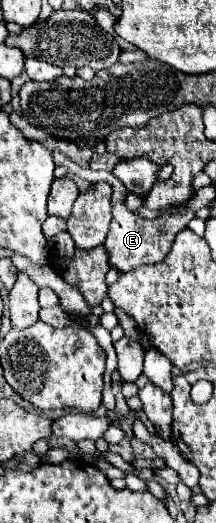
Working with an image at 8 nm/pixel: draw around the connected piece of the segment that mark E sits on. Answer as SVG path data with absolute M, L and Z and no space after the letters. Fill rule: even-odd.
M54 152L54 164L56 164L56 166L64 166L64 168L68 170L68 174L78 174L78 176L82 176L84 180L91 184L108 182L108 184L112 184L112 188L116 188L114 196L112 196L112 222L110 222L110 232L108 232L108 236L106 236L104 246L106 246L106 250L110 252L110 264L116 266L116 268L122 270L122 272L130 272L132 268L138 268L140 264L156 264L156 262L164 260L164 258L168 256L172 244L174 244L174 236L176 236L180 230L188 228L188 222L194 218L194 212L192 212L192 210L184 210L182 214L180 214L180 212L172 212L172 210L178 210L178 208L180 208L178 204L174 204L174 206L168 206L158 218L148 220L148 218L144 218L144 216L140 216L140 214L136 214L136 212L132 212L132 210L126 208L126 202L124 202L124 200L126 200L128 190L126 190L109 171L94 171L90 170L90 168L84 170L84 168L80 168L78 164L74 164L72 160L64 158L60 152Z

